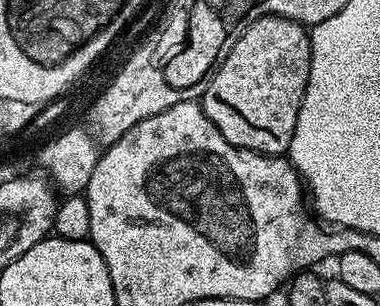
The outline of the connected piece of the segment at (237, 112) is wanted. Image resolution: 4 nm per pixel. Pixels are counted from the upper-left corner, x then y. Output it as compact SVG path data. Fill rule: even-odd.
M261 17L229 49L229 57L225 57L209 89L205 89L201 100L203 112L217 125L221 137L233 146L262 155L286 156L291 150L310 68L308 28L285 17Z

